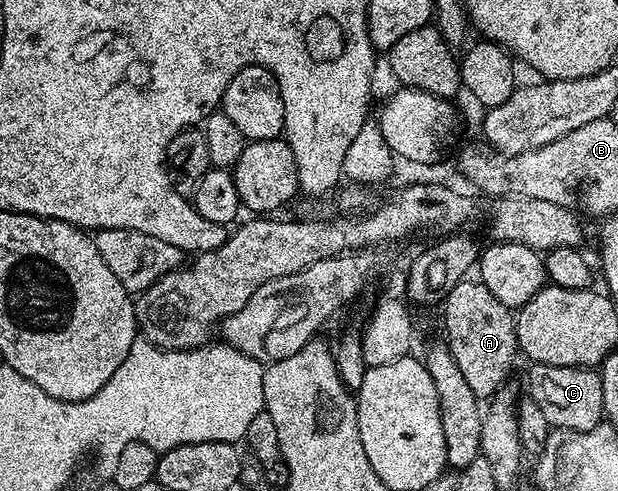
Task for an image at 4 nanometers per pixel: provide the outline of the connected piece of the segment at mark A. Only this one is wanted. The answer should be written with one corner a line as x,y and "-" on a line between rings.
464,279
451,286
442,298
442,305
444,333
442,336
445,338
445,344
457,362
461,375
469,382
473,395
480,399
489,399
499,386
508,380
507,372
515,361
515,353
517,357
516,314
507,309
505,303
501,303
501,299
497,299
497,295
493,295
493,291
489,291
489,287
485,287
478,279

